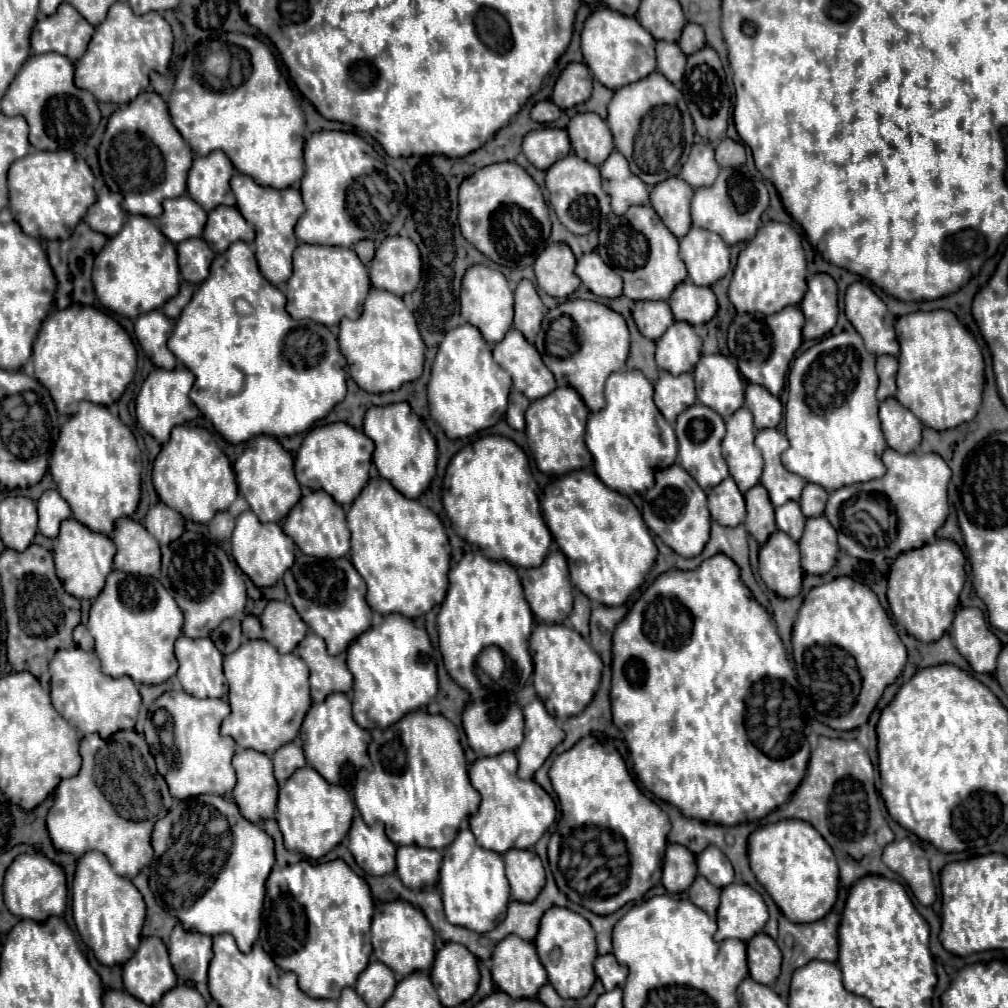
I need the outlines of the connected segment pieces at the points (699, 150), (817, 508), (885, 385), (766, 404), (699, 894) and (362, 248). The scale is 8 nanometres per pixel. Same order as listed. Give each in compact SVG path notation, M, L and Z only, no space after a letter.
M694 144L688 162L682 166L682 172L678 176L692 188L704 188L714 184L718 172L720 166L714 160L714 150L708 144Z
M806 484L804 486L804 494L800 498L800 508L802 508L802 512L804 512L806 518L822 516L826 500L828 500L828 492L822 486Z
M878 356L876 372L880 378L878 386L878 400L886 400L896 392L896 372L898 372L898 358L894 356Z
M760 384L746 386L746 400L744 408L748 408L754 416L754 426L762 428L776 428L782 420L782 402L764 390Z
M698 876L696 882L688 890L688 898L702 908L708 916L716 916L718 904L720 904L720 888L712 886L704 876Z
M368 240L368 242L358 242L356 246L354 246L354 252L360 256L360 260L368 266L370 264L370 260L374 258L374 252L376 252L376 244L372 242L372 240Z

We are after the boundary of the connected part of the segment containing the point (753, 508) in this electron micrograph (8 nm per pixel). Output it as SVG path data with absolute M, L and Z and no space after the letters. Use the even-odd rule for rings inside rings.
M758 484L752 490L744 494L746 498L746 530L756 538L758 544L764 544L772 532L776 532L776 522L774 522L774 506L768 498L768 490Z

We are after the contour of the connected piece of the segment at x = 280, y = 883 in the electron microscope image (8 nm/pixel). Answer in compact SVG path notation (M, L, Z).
M302 860L270 872L260 942L282 970L298 974L298 986L304 994L338 998L340 990L354 986L360 972L368 966L372 914L374 902L366 880L354 874L344 860L326 864Z

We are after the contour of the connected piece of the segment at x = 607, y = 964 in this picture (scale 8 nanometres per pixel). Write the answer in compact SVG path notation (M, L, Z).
M612 954L598 956L594 970L596 970L596 976L602 980L606 990L614 990L618 986L624 986L626 976L628 976L628 970L624 966L620 966Z

